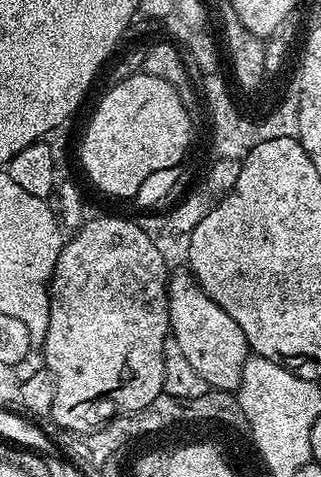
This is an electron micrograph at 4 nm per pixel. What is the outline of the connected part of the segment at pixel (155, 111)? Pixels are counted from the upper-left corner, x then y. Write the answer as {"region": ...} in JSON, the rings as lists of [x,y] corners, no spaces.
{"region":[[[132,75],[121,83],[113,82],[112,88],[100,99],[88,128],[84,131],[84,140],[80,143],[80,163],[88,174],[88,179],[100,191],[108,195],[117,195],[120,199],[128,199],[131,195],[141,193],[147,184],[151,171],[156,167],[168,167],[169,161],[178,158],[178,153],[190,145],[192,138],[187,128],[187,120],[182,116],[183,105],[174,89],[166,86],[162,77],[149,75]]]}

